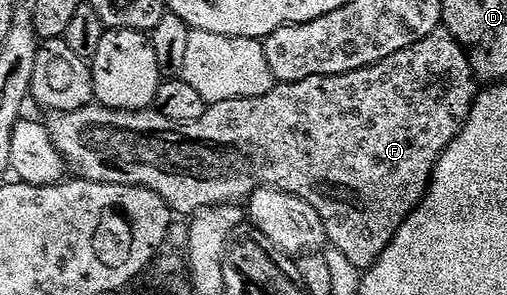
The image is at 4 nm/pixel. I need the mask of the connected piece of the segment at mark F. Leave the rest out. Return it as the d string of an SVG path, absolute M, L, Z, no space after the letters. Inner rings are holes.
M439 28L435 32L431 32L431 36L423 36L423 40L411 44L411 48L403 48L403 52L395 52L395 56L387 56L387 60L379 60L379 64L374 66L359 68L355 72L336 74L335 76L311 76L307 80L299 80L298 82L282 82L275 84L271 88L271 92L267 92L267 96L214 102L203 112L203 116L199 116L199 120L191 120L190 122L167 120L167 116L163 116L155 108L112 110L100 104L90 104L70 114L50 113L47 125L55 148L72 169L74 166L81 173L78 175L84 181L106 182L120 186L142 186L158 194L174 215L192 216L208 206L241 204L248 200L256 190L260 190L262 186L271 186L275 190L283 191L284 194L295 196L299 200L311 204L311 208L315 208L315 212L319 212L325 225L325 237L331 243L332 249L343 252L343 256L347 256L347 260L351 260L351 264L355 264L357 270L364 272L377 263L379 256L387 248L387 244L391 244L391 240L407 220L407 216L411 216L415 207L424 200L425 193L429 190L429 184L433 180L433 170L437 167L437 162L464 128L478 93L479 79L473 73L465 50L457 43L455 36L451 36L449 30Z

